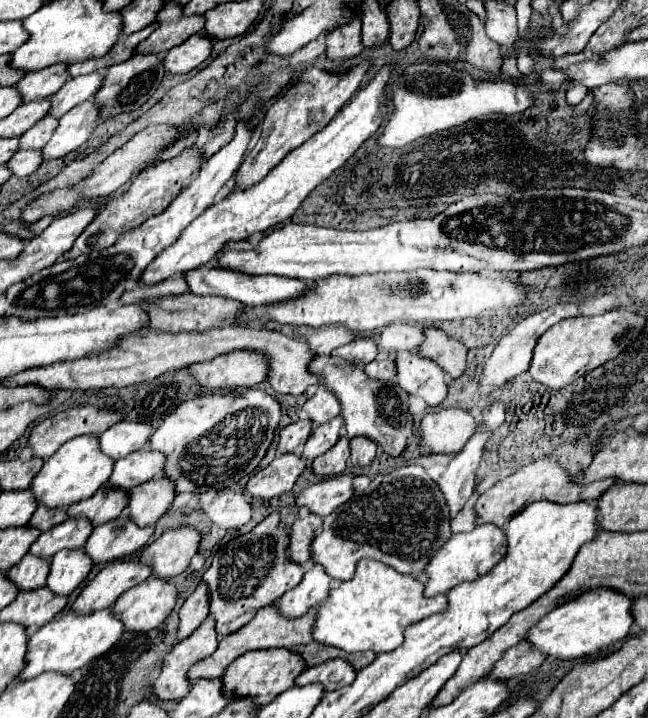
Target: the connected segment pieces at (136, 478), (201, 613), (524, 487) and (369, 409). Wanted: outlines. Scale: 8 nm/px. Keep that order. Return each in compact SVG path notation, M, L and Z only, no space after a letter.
M151 449L133 451L127 457L115 461L113 473L109 477L109 485L119 489L133 489L139 483L145 483L161 475L165 461L167 457L161 451L151 451Z
M199 583L191 597L179 609L179 629L177 639L189 637L209 615L209 591L207 583Z
M581 437L575 443L567 443L557 447L557 451L551 457L543 457L537 459L525 467L521 467L519 471L515 471L513 475L497 481L489 491L485 491L483 495L479 495L477 503L475 503L475 513L477 513L477 523L493 523L497 527L505 527L509 523L509 519L519 513L523 507L531 505L533 501L551 501L551 503L575 503L575 501L595 501L607 487L617 485L615 479L603 479L603 481L595 481L589 485L577 485L573 481L573 477L581 475L581 471L585 467L589 467L593 453L591 449L595 449L597 439L595 437Z
M317 355L315 363L311 363L311 371L321 375L327 389L335 391L341 401L341 415L347 419L345 431L349 439L367 437L375 441L389 457L399 457L405 451L407 439L415 435L415 427L413 415L409 413L409 393L403 391L397 381L371 379L363 367L331 355Z

